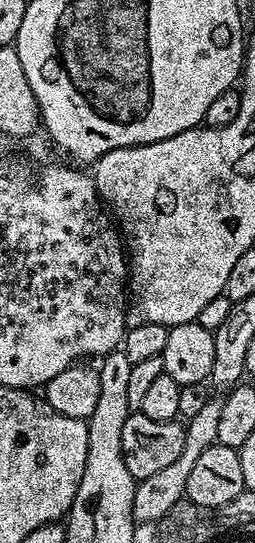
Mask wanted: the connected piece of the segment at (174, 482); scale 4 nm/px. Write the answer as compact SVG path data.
M211 396L206 406L202 407L197 415L188 419L188 424L185 426L186 441L183 443L181 455L174 459L165 470L158 471L157 474L150 475L137 484L132 508L133 518L137 522L145 524L159 522L177 502L183 500L191 468L194 467L196 460L206 451L206 448L217 444L219 416L223 401L221 396Z

